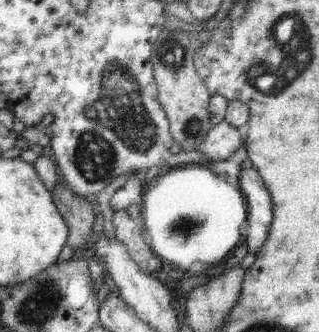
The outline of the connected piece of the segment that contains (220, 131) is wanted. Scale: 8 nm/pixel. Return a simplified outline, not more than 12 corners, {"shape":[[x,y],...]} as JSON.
{"shape":[[224,120],[196,150],[212,161],[246,148],[244,131]]}

